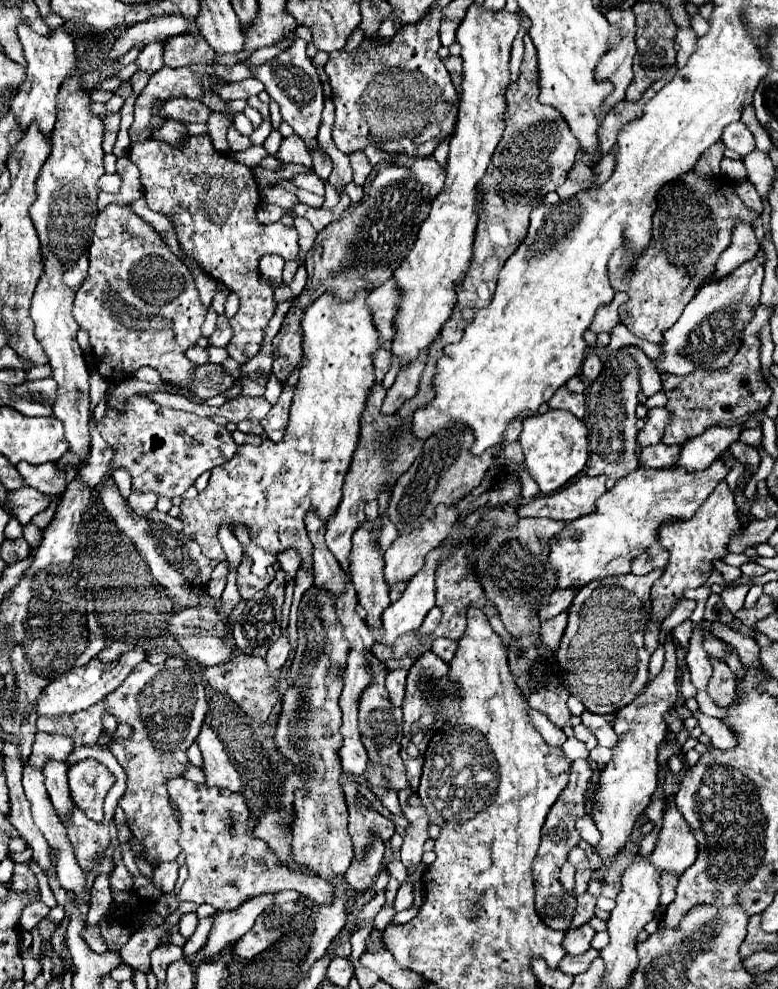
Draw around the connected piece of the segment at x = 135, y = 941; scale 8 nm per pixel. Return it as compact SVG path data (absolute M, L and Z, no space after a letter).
M175 911L173 915L165 917L165 923L159 925L159 927L151 927L147 931L135 931L131 935L131 939L119 949L123 961L127 965L131 965L133 969L137 971L143 971L143 973L149 973L151 971L151 963L149 963L149 953L159 945L159 939L161 935L179 921L179 913Z

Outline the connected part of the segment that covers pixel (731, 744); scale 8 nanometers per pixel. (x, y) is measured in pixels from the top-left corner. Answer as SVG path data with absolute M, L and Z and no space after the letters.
M695 711L693 715L699 719L699 727L703 729L703 733L711 737L713 747L717 747L717 749L721 749L721 751L731 751L731 749L735 749L737 737L735 737L733 729L731 729L725 721L715 719L715 717L707 717L707 715L703 715L701 711Z

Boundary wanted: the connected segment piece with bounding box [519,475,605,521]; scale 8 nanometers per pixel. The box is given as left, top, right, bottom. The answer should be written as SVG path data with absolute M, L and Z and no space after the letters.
M605 475L579 477L553 495L541 495L519 507L519 517L549 517L575 521L595 511L595 501L605 493Z

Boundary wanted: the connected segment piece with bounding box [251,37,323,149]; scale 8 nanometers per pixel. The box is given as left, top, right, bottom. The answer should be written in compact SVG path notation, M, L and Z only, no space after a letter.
M297 37L289 51L283 51L273 61L261 67L253 67L251 71L255 79L259 79L265 85L265 91L271 95L271 99L279 103L283 119L305 141L307 149L317 149L317 131L321 125L321 111L323 111L323 87L315 67L305 55L305 47L307 43L301 37Z

